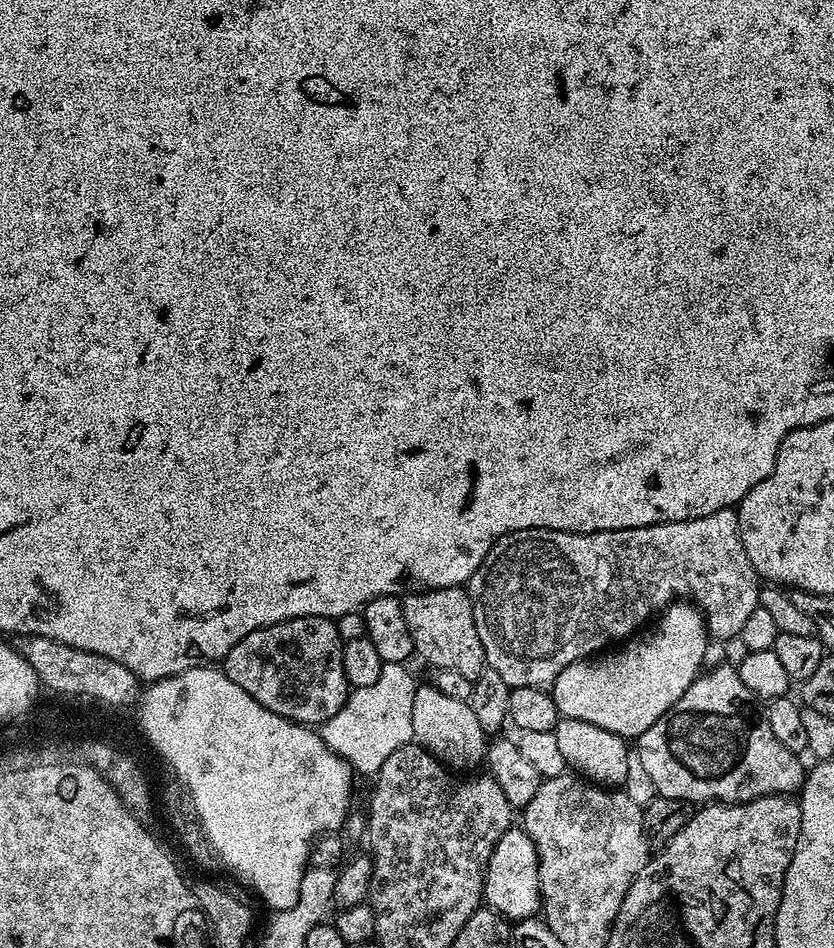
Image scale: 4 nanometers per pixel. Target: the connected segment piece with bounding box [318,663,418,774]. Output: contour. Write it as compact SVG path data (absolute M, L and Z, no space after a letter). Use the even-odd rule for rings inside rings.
M384 663L378 682L352 688L342 710L319 725L318 731L326 746L338 753L352 767L353 773L375 774L394 750L413 743L414 694L418 684L412 681L406 669L404 664Z

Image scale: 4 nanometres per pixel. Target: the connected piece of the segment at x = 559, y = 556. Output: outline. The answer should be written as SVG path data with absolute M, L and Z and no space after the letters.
M731 507L720 508L714 514L703 516L697 520L679 520L669 524L651 524L650 526L627 528L617 532L555 532L545 528L527 528L521 532L507 532L488 551L482 566L478 566L476 573L468 579L466 591L468 597L472 599L474 626L478 630L478 638L482 642L482 650L484 651L487 667L498 670L498 675L502 677L502 682L506 682L511 689L534 686L535 688L548 690L551 689L553 682L558 678L558 674L562 674L562 670L566 670L566 666L603 653L609 646L637 635L653 617L663 612L669 604L679 601L681 598L687 598L700 609L704 622L708 625L709 633L715 639L716 636L720 640L728 640L731 636L732 639L739 637L746 618L750 618L750 614L754 614L754 610L760 607L761 587L762 581L756 575L750 558L746 558L746 550L742 546L740 518L737 509Z

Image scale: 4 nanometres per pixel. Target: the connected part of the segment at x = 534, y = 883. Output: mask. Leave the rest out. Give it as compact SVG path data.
M510 827L506 834L502 834L502 838L498 838L498 846L494 846L494 854L490 854L490 862L484 875L483 903L512 922L531 920L541 911L540 869L536 847L523 827Z

